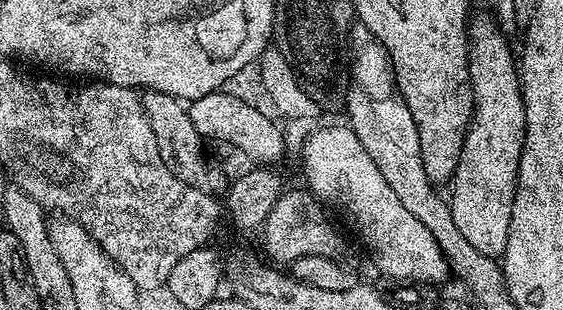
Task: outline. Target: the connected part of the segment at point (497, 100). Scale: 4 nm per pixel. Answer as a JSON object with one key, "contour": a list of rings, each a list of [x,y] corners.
{"contour":[[[474,17],[467,27],[469,31],[469,83],[473,86],[473,121],[470,122],[469,130],[465,133],[463,152],[459,156],[459,164],[455,168],[451,179],[453,191],[447,194],[447,201],[451,208],[451,216],[455,220],[455,228],[459,228],[459,232],[463,232],[463,237],[467,240],[467,244],[471,244],[471,248],[475,248],[475,252],[479,252],[483,256],[500,259],[507,248],[507,236],[511,228],[511,208],[515,204],[517,173],[519,172],[519,160],[521,159],[523,140],[525,139],[525,105],[521,95],[521,76],[518,63],[515,61],[515,50],[509,47],[509,42],[505,39],[508,37],[503,33],[500,25],[492,17],[489,18]]]}

